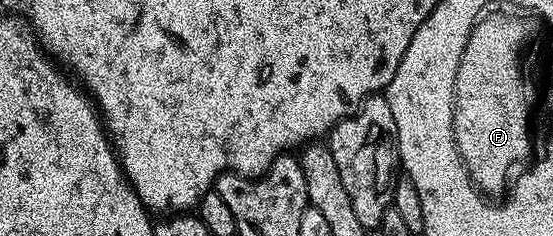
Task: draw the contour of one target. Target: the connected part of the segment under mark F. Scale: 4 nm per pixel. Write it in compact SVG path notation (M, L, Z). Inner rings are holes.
M515 19L487 20L475 32L459 72L459 143L455 147L472 183L488 196L502 195L508 189L511 169L518 162L526 163L533 154L533 147L527 143L524 122L529 92L523 92L523 84L517 72L517 50L525 33L523 23L515 22Z

